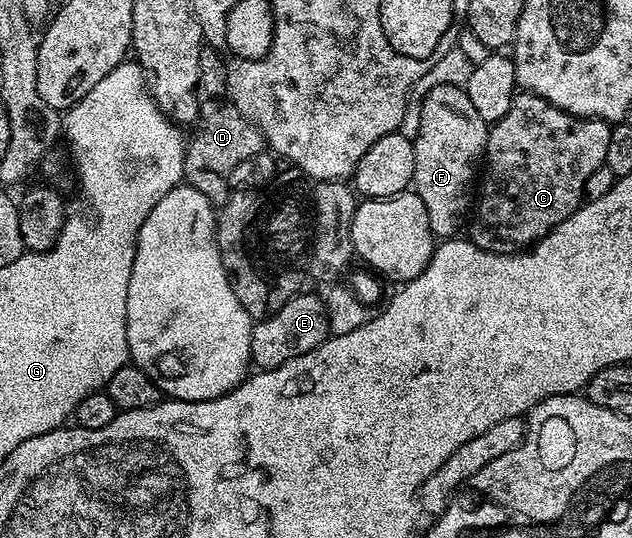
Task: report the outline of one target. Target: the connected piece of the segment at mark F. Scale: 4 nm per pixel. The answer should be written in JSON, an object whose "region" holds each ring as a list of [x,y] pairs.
{"region":[[[440,86],[431,88],[423,100],[423,112],[419,116],[419,136],[413,139],[415,148],[415,172],[412,189],[423,200],[423,208],[427,208],[427,220],[431,224],[431,232],[441,240],[448,240],[462,233],[475,198],[475,182],[473,173],[478,173],[479,166],[473,161],[480,159],[485,152],[485,141],[489,135],[489,126],[475,112],[471,105],[471,96],[460,86]]]}

